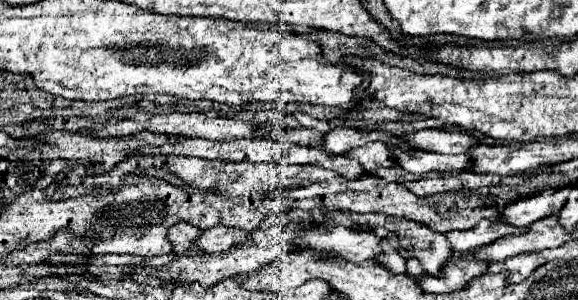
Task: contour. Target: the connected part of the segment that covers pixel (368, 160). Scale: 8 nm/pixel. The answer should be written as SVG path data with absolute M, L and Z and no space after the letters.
M370 142L362 148L354 148L348 152L348 156L358 160L364 172L376 172L378 168L390 168L392 164L397 164L396 156L384 142Z

